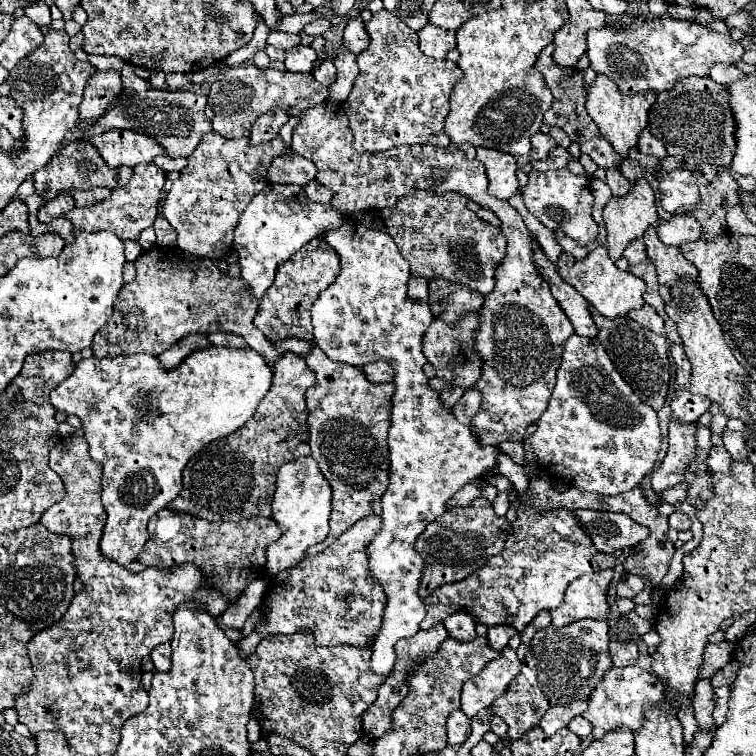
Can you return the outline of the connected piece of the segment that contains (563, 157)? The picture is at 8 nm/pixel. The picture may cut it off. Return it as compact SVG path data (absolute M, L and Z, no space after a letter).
M556 146L548 154L548 158L544 158L544 160L530 160L530 166L534 170L538 170L538 172L548 172L548 170L564 168L568 162L570 162L570 152L564 150L564 148L560 148L560 146Z

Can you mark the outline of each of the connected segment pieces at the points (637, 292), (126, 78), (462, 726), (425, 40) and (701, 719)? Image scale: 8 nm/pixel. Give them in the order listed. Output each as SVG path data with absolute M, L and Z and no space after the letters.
M606 246L594 248L592 252L588 252L588 256L584 260L576 260L568 254L560 254L556 268L558 268L558 274L570 286L574 286L606 318L616 318L620 314L628 314L628 310L640 308L644 304L642 294L646 292L646 284L640 278L636 278L634 274L630 274L626 270L618 270L614 266L614 262L610 260Z
M126 64L122 68L122 82L126 96L120 98L120 102L114 102L112 108L106 110L104 116L98 118L94 126L90 126L84 134L84 138L90 138L94 134L102 134L106 130L136 130L140 134L146 134L154 138L170 158L190 156L192 150L202 140L202 134L212 132L212 124L204 114L206 98L192 92L178 92L178 90L154 90L146 80L138 78L134 74L134 66Z
M454 710L448 716L446 734L448 734L448 744L452 744L452 746L464 744L466 738L470 736L470 718L462 710Z
M426 24L418 32L418 46L426 56L442 60L452 48L456 48L456 34L452 30Z
M698 680L696 690L694 690L694 714L696 722L700 728L710 728L714 726L712 710L714 710L714 690L710 686L710 680Z

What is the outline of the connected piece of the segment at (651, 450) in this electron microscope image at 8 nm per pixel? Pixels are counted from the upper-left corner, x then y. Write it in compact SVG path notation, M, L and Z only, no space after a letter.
M572 334L564 344L548 410L530 444L540 470L568 478L582 490L614 496L636 488L652 470L660 452L658 416L622 380L598 340Z

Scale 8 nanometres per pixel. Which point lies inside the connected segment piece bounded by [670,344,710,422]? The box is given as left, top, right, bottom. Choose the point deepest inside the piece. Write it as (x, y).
(686, 407)

